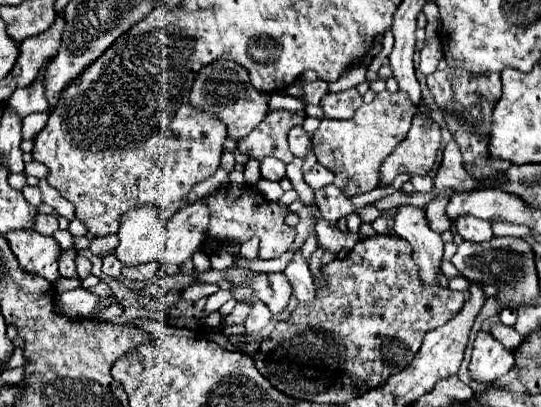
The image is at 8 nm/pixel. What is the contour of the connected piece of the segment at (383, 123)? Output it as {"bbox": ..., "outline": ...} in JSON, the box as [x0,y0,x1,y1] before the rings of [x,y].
{"bbox":[312,91,418,197],"outline":[[[382,91],[376,95],[372,103],[362,103],[362,107],[358,107],[352,119],[322,119],[320,127],[314,131],[312,137],[318,163],[322,163],[328,171],[334,173],[334,185],[350,197],[376,189],[380,165],[388,155],[392,155],[398,143],[402,143],[406,131],[410,129],[410,121],[416,113],[418,109],[406,99],[402,91]]]}

